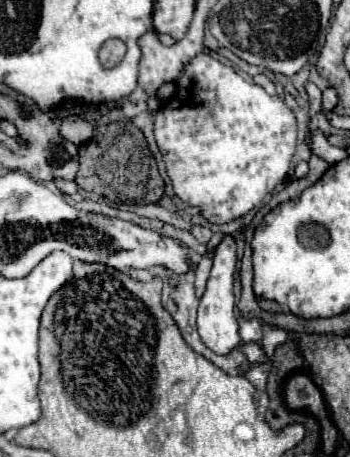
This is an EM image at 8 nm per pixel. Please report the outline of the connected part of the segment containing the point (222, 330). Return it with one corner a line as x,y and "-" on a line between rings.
226,236
214,254
214,266
208,276
208,284
204,290
204,296
200,298
198,308
198,334
200,340
216,354
230,354
240,344
238,334
238,322
234,316
234,298
232,298
232,284
234,284
234,264
236,264
236,242
234,238

